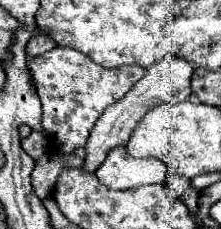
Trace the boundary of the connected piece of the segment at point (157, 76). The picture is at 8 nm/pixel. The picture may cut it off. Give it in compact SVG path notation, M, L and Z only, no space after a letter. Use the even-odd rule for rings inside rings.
M164 57L162 61L158 61L156 65L150 65L146 69L146 75L130 89L128 95L124 95L120 101L116 101L114 105L110 105L100 119L96 121L88 143L86 143L86 163L84 163L84 171L94 173L100 163L104 161L104 157L108 155L110 149L118 147L118 145L126 145L136 123L144 117L146 111L150 111L156 105L164 105L164 103L182 103L184 99L190 97L192 89L190 89L190 77L196 65L188 63L184 57Z

